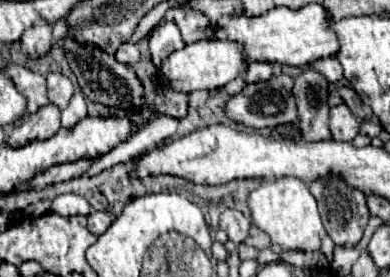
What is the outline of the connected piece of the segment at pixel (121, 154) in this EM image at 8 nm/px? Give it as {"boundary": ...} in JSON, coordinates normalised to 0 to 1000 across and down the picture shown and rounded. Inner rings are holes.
{"boundary":[[[418,415],[418,426],[405,419],[387,430],[367,466],[336,480],[326,509],[305,516],[290,545],[269,552],[254,581],[244,581],[244,596],[218,632],[249,632],[249,625],[259,625],[259,617],[269,617],[269,610],[279,610],[279,603],[321,581],[321,574],[336,574],[336,567],[377,545],[377,538],[392,538],[423,495],[433,495],[433,487],[449,480],[459,440],[456,430],[423,415]]]}

